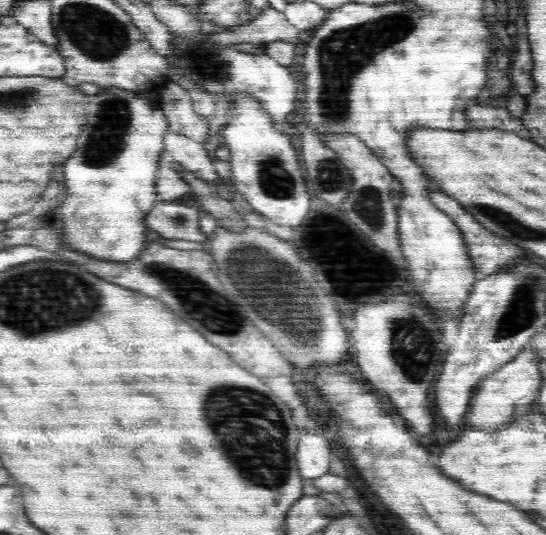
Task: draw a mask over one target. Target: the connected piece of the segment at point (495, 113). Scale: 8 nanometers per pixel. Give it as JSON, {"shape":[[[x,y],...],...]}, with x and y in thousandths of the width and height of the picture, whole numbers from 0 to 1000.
{"shape":[[[870,187],[868,194],[861,194],[853,204],[853,217],[861,217],[861,239],[890,236],[890,239],[912,239],[912,243],[927,243],[927,247],[945,247],[956,258],[971,258],[971,250],[960,243],[962,234],[956,232],[954,222],[943,219],[925,202],[890,198],[890,194],[877,194]]]}

